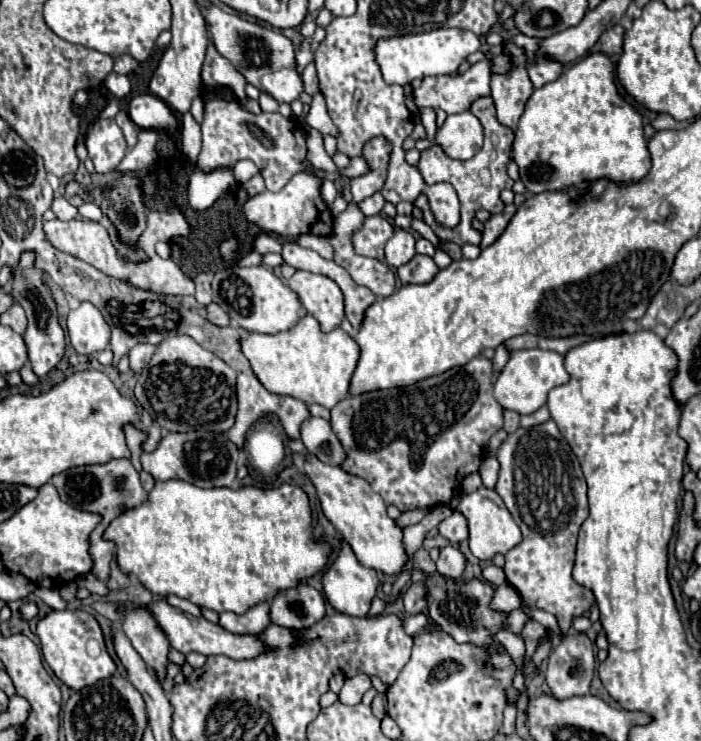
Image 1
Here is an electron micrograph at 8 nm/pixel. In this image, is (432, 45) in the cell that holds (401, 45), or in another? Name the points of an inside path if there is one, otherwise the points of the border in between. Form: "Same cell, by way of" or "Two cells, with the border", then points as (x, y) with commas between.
Same cell, by way of (415, 46)

